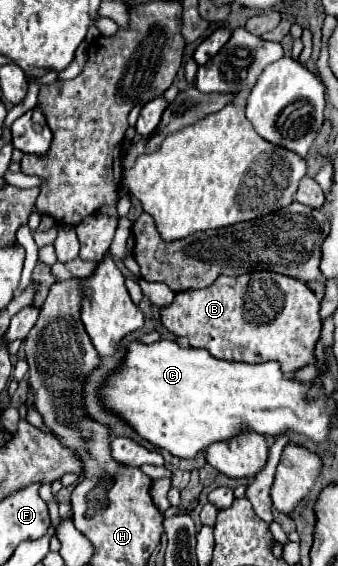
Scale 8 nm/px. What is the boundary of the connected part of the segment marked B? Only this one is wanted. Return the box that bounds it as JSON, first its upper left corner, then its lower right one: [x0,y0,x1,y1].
[161,271,321,375]

